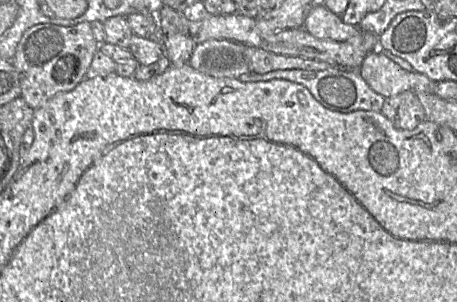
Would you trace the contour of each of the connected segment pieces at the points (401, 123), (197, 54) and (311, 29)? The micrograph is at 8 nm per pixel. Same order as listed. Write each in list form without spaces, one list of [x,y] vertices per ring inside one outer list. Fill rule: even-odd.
[[[412,91],[385,98],[381,113],[399,130],[413,130],[426,120],[424,108]]]
[[[210,39],[196,44],[188,64],[213,77],[238,78],[251,72],[244,58],[245,45],[227,39]]]
[[[324,5],[310,11],[304,22],[304,29],[317,39],[345,42],[359,33],[358,25],[345,24],[341,17]]]

